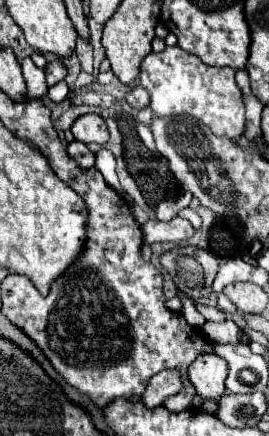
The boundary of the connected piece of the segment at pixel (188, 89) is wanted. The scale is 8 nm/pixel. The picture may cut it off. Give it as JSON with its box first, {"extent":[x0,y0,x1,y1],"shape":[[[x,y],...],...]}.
{"extent":[139,46,245,140],"shape":[[[167,46],[163,52],[151,52],[143,60],[139,80],[151,96],[151,110],[159,118],[187,114],[209,126],[215,136],[229,140],[239,138],[245,130],[245,102],[243,92],[235,82],[233,68],[207,66],[197,56],[181,50],[179,46]]]}

